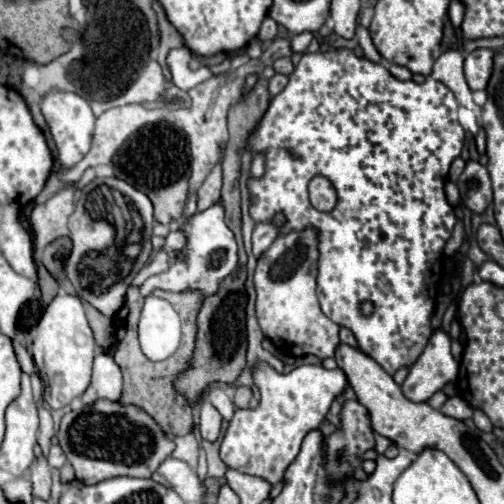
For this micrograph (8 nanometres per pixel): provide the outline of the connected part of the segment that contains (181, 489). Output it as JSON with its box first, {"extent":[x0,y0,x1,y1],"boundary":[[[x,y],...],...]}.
{"extent":[152,459,204,503],"boundary":[[[166,459],[160,467],[152,473],[152,481],[174,489],[186,503],[188,501],[202,501],[204,497],[204,483],[196,477],[196,473],[178,459]]]}

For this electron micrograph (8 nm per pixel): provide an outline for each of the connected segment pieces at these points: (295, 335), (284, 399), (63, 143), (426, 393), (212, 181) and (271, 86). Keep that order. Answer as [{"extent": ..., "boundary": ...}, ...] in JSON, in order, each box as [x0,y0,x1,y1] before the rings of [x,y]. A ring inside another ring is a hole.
[{"extent":[254,227,340,359],"boundary":[[[306,227],[302,231],[290,231],[278,235],[276,241],[258,257],[254,273],[256,285],[256,317],[262,333],[286,355],[304,357],[316,355],[318,359],[334,357],[340,345],[340,327],[328,319],[316,297],[316,275],[318,275],[318,231]]]},{"extent":[220,363,348,485],"boundary":[[[258,363],[254,383],[262,395],[260,403],[254,409],[238,409],[234,413],[220,445],[220,457],[228,467],[276,485],[284,477],[286,467],[300,453],[304,435],[320,427],[334,399],[344,393],[348,379],[342,369],[328,371],[324,367],[302,365],[288,375],[280,375],[270,365]]]},{"extent":[42,91,94,173],"boundary":[[[52,91],[48,93],[42,103],[42,115],[50,127],[50,133],[54,137],[54,143],[58,147],[58,173],[74,167],[88,151],[90,151],[90,141],[94,133],[94,115],[90,111],[90,105],[86,99],[82,99],[76,93],[66,93],[66,91]]]},{"extent":[402,329,458,403],"boundary":[[[438,329],[430,337],[420,359],[410,367],[410,373],[402,383],[402,393],[414,403],[428,401],[446,383],[454,381],[456,375],[458,361],[450,353],[450,337]]]},{"extent":[198,163,222,211],"boundary":[[[216,163],[216,167],[210,171],[208,179],[198,189],[198,209],[200,211],[220,199],[220,187],[222,187],[222,165]]]},{"extent":[268,75,288,97],"boundary":[[[274,75],[270,81],[268,81],[268,93],[274,97],[274,95],[278,95],[284,87],[286,87],[286,83],[288,83],[288,77],[286,75]]]}]

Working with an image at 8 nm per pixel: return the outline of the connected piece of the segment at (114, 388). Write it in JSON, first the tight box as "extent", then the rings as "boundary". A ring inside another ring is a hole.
{"extent":[80,353,122,405],"boundary":[[[98,353],[94,359],[92,383],[80,397],[84,405],[94,403],[96,399],[118,401],[122,395],[122,373],[120,367],[114,363],[112,353]]]}

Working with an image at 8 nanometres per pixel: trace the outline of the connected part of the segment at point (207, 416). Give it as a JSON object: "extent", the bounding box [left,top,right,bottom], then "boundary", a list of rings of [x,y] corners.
{"extent":[200,399,222,443],"boundary":[[[204,399],[200,409],[200,437],[214,443],[220,435],[220,427],[222,427],[220,413],[208,403],[208,399]]]}

